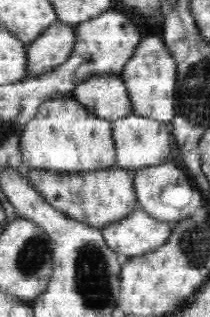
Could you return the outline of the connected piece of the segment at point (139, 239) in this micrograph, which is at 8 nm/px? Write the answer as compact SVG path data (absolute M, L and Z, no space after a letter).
M138 207L126 218L104 225L102 233L108 248L127 259L162 247L173 228L170 222L156 220Z

